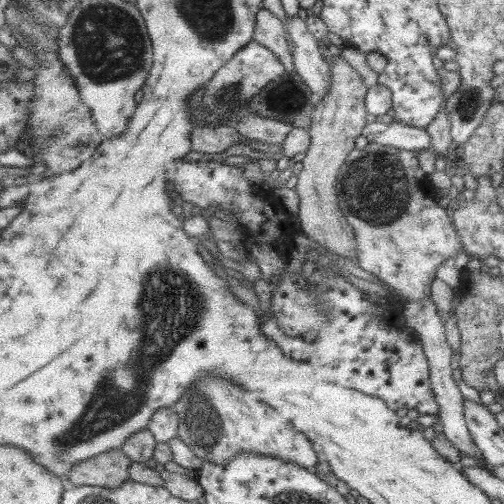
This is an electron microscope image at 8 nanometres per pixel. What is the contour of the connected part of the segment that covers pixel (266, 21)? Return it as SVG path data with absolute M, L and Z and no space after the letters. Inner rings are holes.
M264 7L257 13L256 36L253 40L262 43L278 57L284 65L285 72L295 70L290 43L286 42L287 29L272 12Z

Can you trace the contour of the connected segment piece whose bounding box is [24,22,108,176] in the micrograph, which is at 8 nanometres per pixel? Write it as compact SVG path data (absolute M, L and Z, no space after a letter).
M45 22L29 23L29 25L31 26L31 36L28 36L30 40L25 41L24 45L37 56L37 60L41 63L41 67L36 70L37 76L33 79L37 84L37 96L34 96L34 105L29 108L31 110L29 129L32 137L36 139L36 146L38 146L48 170L53 173L53 176L60 176L68 171L78 170L86 160L90 160L96 154L98 146L108 138L98 128L93 112L88 107L86 99L80 92L80 87L71 73L71 68L68 68L62 60L61 52L59 52L59 36L62 28L53 28Z

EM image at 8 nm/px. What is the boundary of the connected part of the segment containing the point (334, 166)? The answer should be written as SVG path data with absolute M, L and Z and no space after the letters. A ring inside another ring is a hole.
M341 54L330 67L330 74L329 91L314 108L311 127L308 130L309 147L301 161L303 167L297 174L298 183L294 188L300 201L298 228L304 236L320 244L320 251L355 259L355 232L342 214L335 182L342 163L348 153L354 150L354 142L362 135L366 124L366 115L369 112L366 111L365 96L368 88L360 73L346 62Z

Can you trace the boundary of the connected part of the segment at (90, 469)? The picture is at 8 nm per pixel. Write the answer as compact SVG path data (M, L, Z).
M123 449L112 450L96 458L77 464L68 479L76 486L122 488L132 480L130 468L134 460Z

